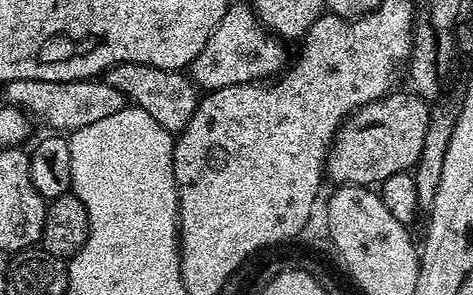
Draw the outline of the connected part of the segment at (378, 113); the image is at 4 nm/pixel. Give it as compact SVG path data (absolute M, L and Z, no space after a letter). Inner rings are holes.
M394 91L345 118L333 136L327 158L327 177L341 185L380 186L391 175L410 172L423 151L431 105L419 95Z

